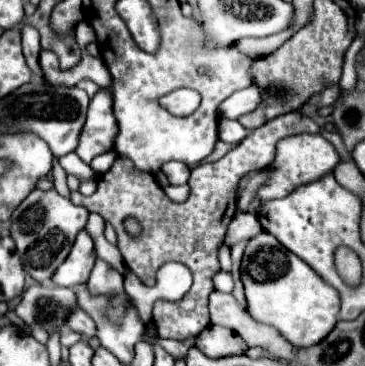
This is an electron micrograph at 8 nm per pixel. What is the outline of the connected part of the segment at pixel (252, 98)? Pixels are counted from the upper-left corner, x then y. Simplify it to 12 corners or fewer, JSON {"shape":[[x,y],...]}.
{"shape":[[256,86],[234,92],[218,106],[220,118],[238,118],[260,104]]}

